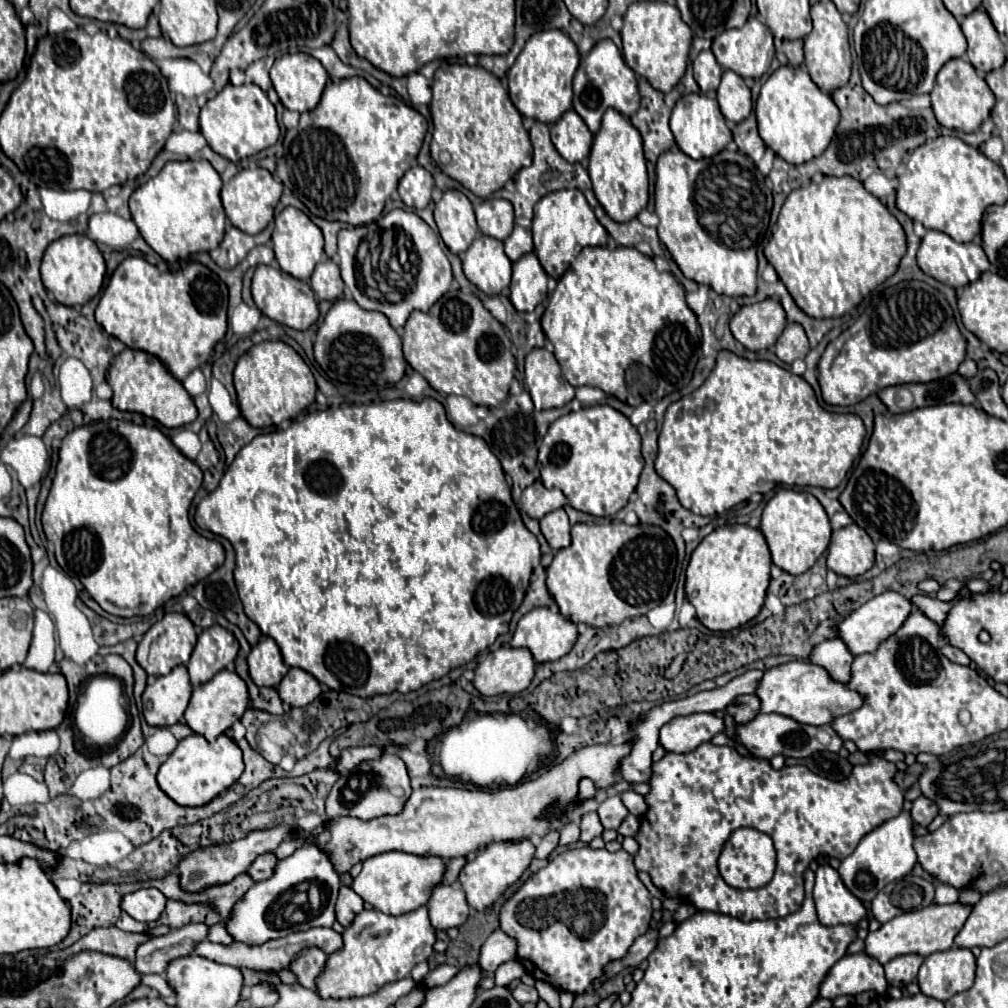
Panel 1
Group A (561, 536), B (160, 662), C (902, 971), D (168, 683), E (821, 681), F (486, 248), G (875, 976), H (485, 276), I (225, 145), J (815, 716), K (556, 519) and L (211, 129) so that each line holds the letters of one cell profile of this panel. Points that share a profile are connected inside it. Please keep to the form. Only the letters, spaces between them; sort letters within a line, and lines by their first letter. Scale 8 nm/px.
A K
B
C
D
E J
F H
G
I L

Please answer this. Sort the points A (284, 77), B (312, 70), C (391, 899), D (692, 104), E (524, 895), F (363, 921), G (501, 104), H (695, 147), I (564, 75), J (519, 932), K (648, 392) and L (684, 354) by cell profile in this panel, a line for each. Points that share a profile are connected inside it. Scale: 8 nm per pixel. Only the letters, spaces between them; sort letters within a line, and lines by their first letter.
A B
C
D H
E J
F
G
I
K L

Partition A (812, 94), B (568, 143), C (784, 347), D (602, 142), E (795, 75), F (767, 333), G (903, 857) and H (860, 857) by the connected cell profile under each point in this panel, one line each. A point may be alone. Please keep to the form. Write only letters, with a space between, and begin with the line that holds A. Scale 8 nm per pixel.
A E
B
C
D
F
G H

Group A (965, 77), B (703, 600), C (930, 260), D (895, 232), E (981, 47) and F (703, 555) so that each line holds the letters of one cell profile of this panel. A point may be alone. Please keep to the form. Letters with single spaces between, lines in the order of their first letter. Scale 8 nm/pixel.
A
B F
C
D
E

